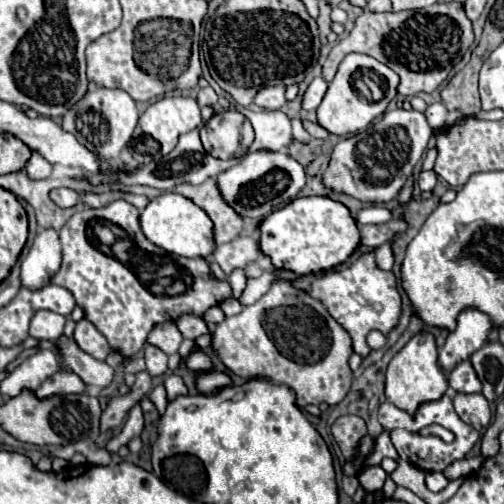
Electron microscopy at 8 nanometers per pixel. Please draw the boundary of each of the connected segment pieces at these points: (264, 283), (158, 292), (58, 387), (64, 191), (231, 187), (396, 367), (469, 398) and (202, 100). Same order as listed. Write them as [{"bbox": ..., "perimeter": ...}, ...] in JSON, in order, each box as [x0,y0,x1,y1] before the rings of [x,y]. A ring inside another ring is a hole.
[{"bbox":[240,272,276,306],"perimeter":[[[264,272],[260,278],[248,278],[248,286],[246,286],[240,302],[248,306],[248,304],[260,300],[270,290],[274,280],[276,280],[276,274],[272,274],[272,272]]]},{"bbox":[50,200,232,356],"perimeter":[[[116,200],[98,210],[90,208],[84,212],[76,212],[60,230],[60,242],[62,266],[50,278],[50,284],[70,290],[76,298],[76,304],[84,310],[86,318],[100,330],[100,334],[104,334],[110,348],[120,352],[122,356],[136,354],[144,346],[146,336],[154,328],[154,324],[176,320],[186,312],[202,316],[204,310],[232,296],[230,286],[226,282],[218,282],[212,278],[208,262],[204,258],[174,256],[148,242],[138,224],[138,210],[126,200]],[[90,218],[102,218],[112,224],[118,224],[128,232],[130,240],[136,246],[140,244],[142,252],[160,258],[154,262],[154,266],[146,266],[146,278],[138,278],[128,264],[116,260],[114,256],[102,254],[88,242],[84,222],[88,222]]]},{"bbox":[34,372,86,398],"perimeter":[[[56,372],[34,394],[36,398],[52,398],[66,394],[82,394],[84,388],[86,388],[84,382],[74,372]]]},{"bbox":[50,188,78,208],"perimeter":[[[58,188],[50,192],[50,198],[60,206],[60,208],[72,208],[78,204],[78,194],[72,188]]]},{"bbox":[218,150,306,218],"perimeter":[[[272,150],[248,152],[236,166],[228,168],[218,176],[218,186],[224,200],[244,218],[268,216],[270,212],[294,200],[298,192],[304,188],[304,184],[306,184],[306,172],[302,164],[294,160],[288,152],[272,152]]]},{"bbox":[386,332,448,414],"perimeter":[[[430,332],[416,334],[388,364],[386,372],[386,398],[396,408],[406,410],[408,414],[414,414],[416,408],[422,402],[438,400],[446,394],[448,380],[438,364],[438,352],[436,352],[436,340]]]},{"bbox":[454,394,490,430],"perimeter":[[[456,394],[454,408],[458,416],[472,428],[482,430],[490,424],[490,404],[482,394]]]},{"bbox":[196,86,218,106],"perimeter":[[[206,86],[206,88],[202,88],[202,90],[198,92],[196,102],[198,102],[200,106],[214,106],[214,104],[218,102],[218,96],[216,96],[216,92],[214,92],[210,86]]]}]

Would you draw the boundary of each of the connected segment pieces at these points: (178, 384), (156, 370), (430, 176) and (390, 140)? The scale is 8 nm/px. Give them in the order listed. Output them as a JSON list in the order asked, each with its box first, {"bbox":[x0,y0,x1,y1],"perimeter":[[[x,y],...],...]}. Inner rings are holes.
[{"bbox":[164,374,188,400],"perimeter":[[[176,374],[168,376],[166,382],[164,382],[164,386],[166,386],[166,392],[168,392],[168,400],[174,400],[180,394],[188,394],[188,388],[186,388],[184,380],[180,376],[176,376]]]},{"bbox":[144,344,168,376],"perimeter":[[[146,344],[144,352],[146,352],[144,358],[146,358],[148,374],[150,376],[162,376],[162,374],[166,374],[166,370],[168,370],[168,356],[160,348],[150,346],[150,344]]]},{"bbox":[418,170,436,192],"perimeter":[[[430,170],[430,172],[420,172],[420,176],[418,176],[418,186],[420,186],[422,192],[434,190],[434,186],[436,186],[436,174],[434,174],[434,170]]]},{"bbox":[324,108,434,202],"perimeter":[[[394,108],[386,110],[368,130],[344,138],[332,152],[330,166],[324,174],[326,186],[336,192],[350,194],[364,202],[390,202],[398,196],[406,178],[412,174],[416,162],[426,152],[434,130],[428,126],[422,112]]]}]

